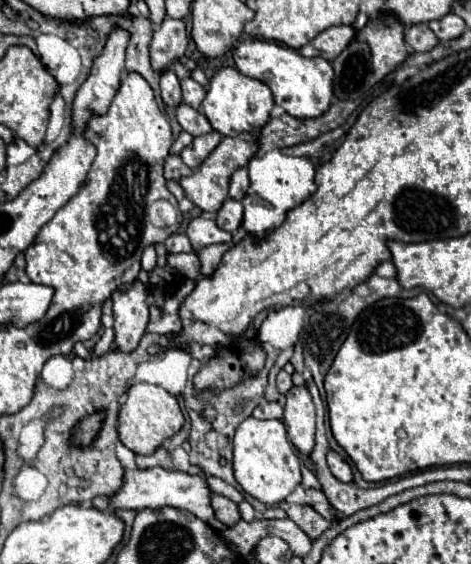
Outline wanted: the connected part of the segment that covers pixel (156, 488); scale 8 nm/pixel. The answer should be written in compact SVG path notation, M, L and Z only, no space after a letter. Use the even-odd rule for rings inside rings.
M149 468L149 470L125 470L125 484L113 496L113 508L129 508L129 510L143 510L143 508L165 508L173 506L179 510L187 510L195 514L199 520L215 528L217 532L227 530L223 522L217 520L213 506L211 506L211 488L203 474L187 474L181 470L165 470L165 468Z

